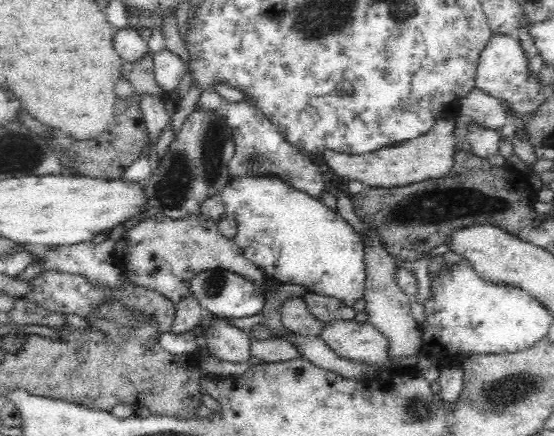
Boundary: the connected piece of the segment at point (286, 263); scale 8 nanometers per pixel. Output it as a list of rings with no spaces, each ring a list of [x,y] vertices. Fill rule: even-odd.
[[[248,176],[228,182],[221,192],[225,215],[237,223],[233,240],[243,257],[276,279],[280,284],[301,285],[307,292],[343,301],[348,307],[363,299],[367,279],[366,245],[356,231],[336,209],[327,207],[321,199],[288,186],[276,176]]]

